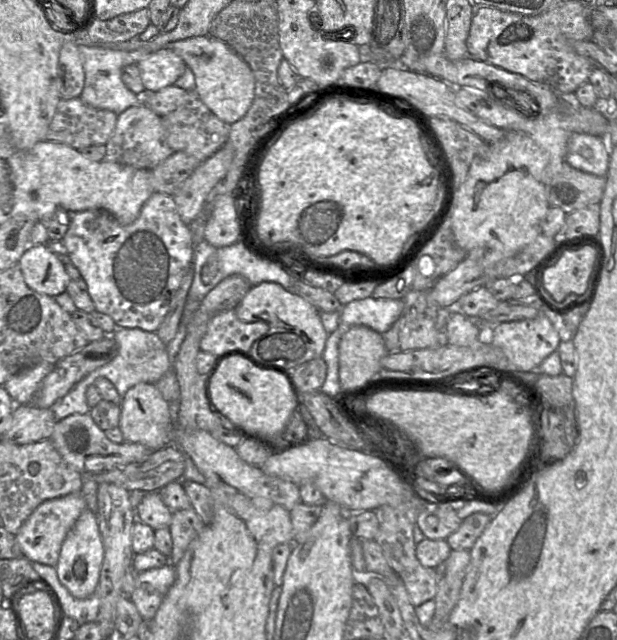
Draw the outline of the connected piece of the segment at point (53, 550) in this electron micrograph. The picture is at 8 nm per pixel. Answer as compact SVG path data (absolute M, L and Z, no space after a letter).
M82 492L45 500L25 520L16 534L23 557L31 562L56 567L63 541L81 513L87 508Z

